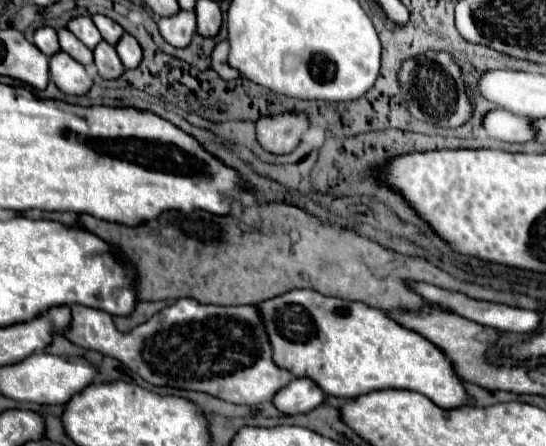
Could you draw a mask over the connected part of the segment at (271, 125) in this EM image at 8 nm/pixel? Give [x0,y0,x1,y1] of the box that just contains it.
[255,113,309,155]

